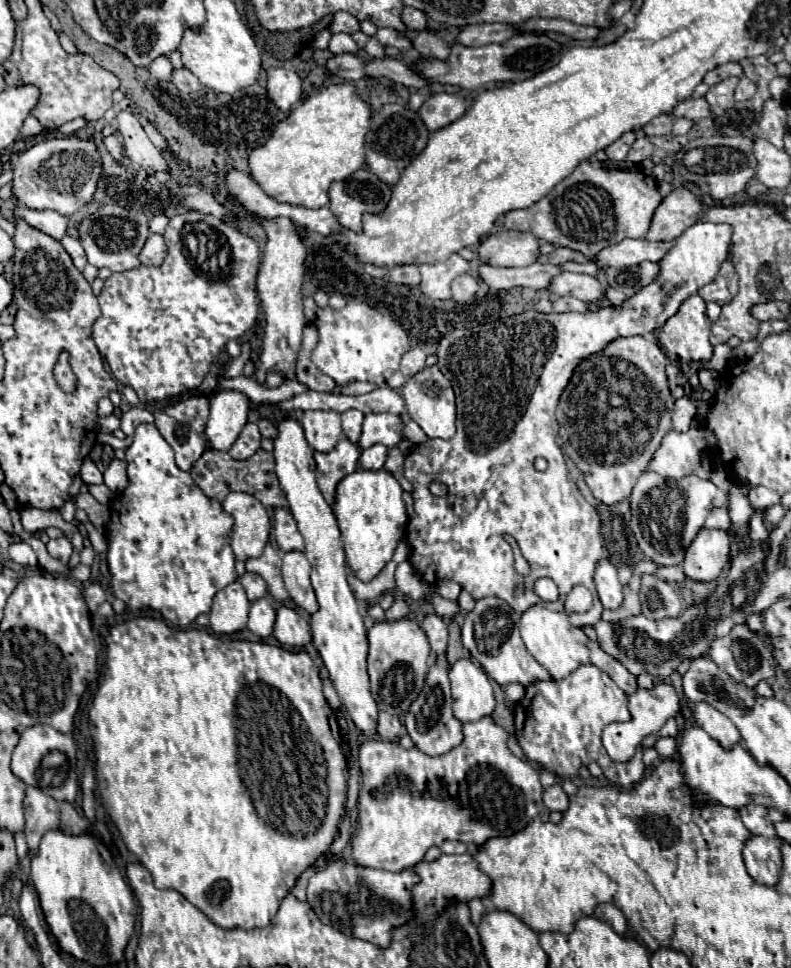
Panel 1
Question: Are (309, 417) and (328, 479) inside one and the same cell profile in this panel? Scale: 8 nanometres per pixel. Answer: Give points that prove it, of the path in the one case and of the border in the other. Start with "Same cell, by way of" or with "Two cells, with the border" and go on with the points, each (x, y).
Two cells, with the border (314, 452), (329, 453), (329, 451), (332, 451), (335, 448), (335, 445), (337, 445), (337, 443), (344, 436)

